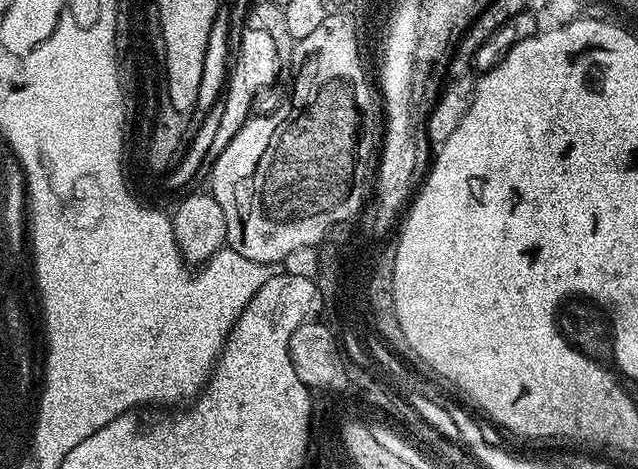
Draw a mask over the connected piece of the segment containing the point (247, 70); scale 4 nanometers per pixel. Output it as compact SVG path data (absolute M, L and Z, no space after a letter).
M244 27L239 30L238 36L240 36L240 50L237 53L235 50L234 60L230 65L230 72L226 78L226 88L222 94L222 104L219 106L218 127L214 127L214 135L208 148L208 157L212 159L215 159L227 147L230 139L247 123L253 112L252 100L255 99L256 92L266 88L275 79L276 72L281 72L282 69L278 63L278 55L274 51L274 43L270 40L268 32L254 31Z

